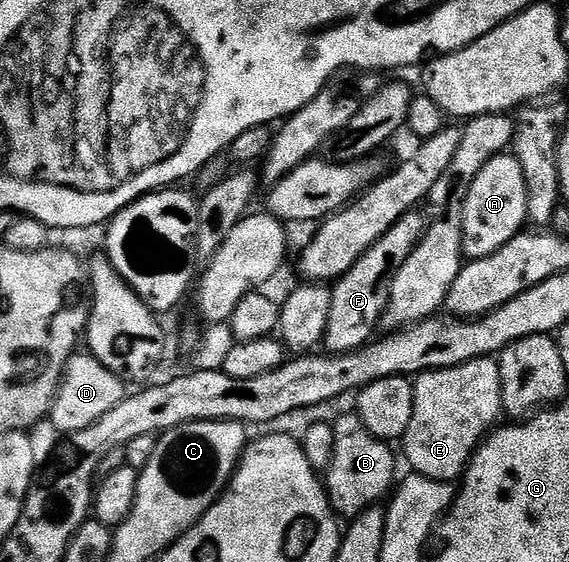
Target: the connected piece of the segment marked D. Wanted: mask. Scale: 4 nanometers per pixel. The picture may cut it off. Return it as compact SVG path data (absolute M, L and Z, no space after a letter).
M90 352L73 353L60 380L60 388L56 392L56 401L52 403L50 422L61 430L61 435L71 436L80 430L88 430L110 408L114 408L126 396L125 383L119 374L106 369Z

